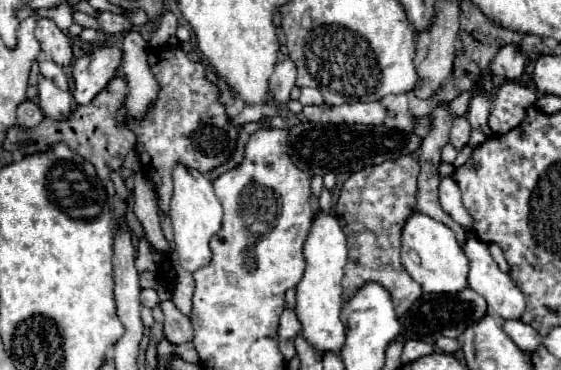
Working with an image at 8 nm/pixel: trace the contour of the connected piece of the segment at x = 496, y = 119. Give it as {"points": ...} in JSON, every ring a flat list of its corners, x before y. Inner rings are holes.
{"points":[[515,82,501,84,495,92,493,108,489,114,489,126,493,134,505,134,517,128,525,120,527,108,533,106,535,100,537,100,535,90,527,86]]}

